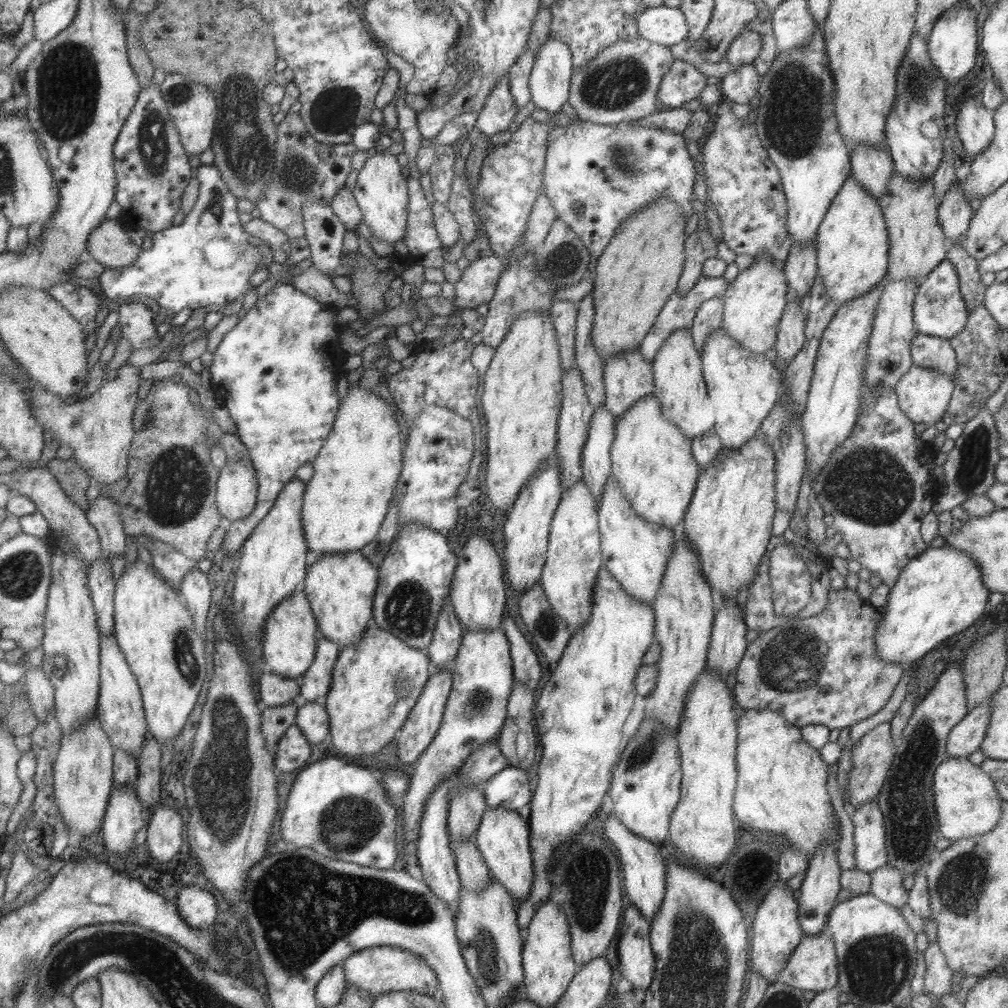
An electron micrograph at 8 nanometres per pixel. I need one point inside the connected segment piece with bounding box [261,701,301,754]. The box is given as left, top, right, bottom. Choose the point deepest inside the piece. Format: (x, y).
(275, 720)

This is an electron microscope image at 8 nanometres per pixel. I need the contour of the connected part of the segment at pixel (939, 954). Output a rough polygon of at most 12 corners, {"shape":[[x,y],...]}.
{"shape":[[929,942],[925,992],[936,996],[950,991],[954,971],[937,942]]}

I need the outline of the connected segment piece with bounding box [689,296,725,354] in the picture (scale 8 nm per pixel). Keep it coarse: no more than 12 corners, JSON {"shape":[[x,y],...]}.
{"shape":[[725,297],[699,306],[689,328],[698,354],[723,326]]}

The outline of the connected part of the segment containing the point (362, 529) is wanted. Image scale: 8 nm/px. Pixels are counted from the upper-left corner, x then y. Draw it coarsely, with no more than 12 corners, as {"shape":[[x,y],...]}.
{"shape":[[350,387],[306,483],[311,559],[361,551],[403,469],[392,406]]}

